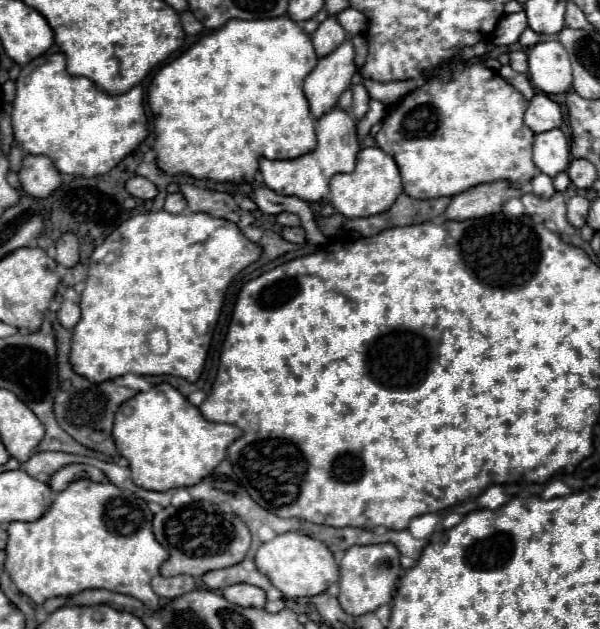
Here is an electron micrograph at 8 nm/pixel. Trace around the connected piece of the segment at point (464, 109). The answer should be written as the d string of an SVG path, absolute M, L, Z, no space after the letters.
M483 62L473 66L455 64L455 74L451 80L431 78L421 88L413 90L401 100L401 104L385 118L375 140L383 152L397 158L397 166L403 178L403 190L411 198L441 198L455 196L479 184L491 184L497 180L509 182L513 188L523 188L535 174L533 164L533 138L535 134L523 124L523 114L527 110L527 100L511 84L507 84L499 74L495 76Z

